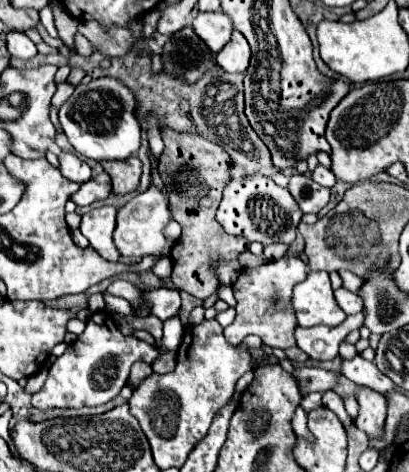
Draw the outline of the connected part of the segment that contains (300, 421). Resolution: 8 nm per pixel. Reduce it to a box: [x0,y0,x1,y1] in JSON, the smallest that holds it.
[292,407,313,441]

